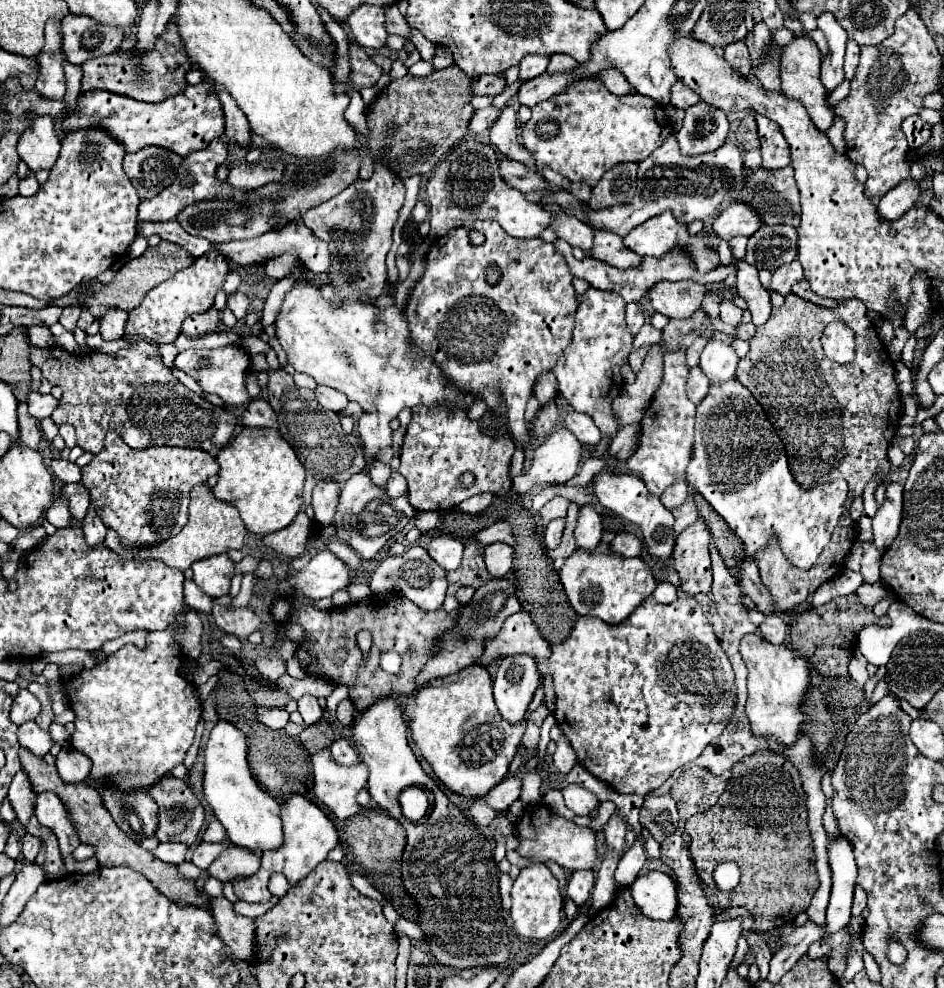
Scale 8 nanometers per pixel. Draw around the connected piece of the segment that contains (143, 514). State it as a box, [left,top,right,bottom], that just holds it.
[81,432,219,550]

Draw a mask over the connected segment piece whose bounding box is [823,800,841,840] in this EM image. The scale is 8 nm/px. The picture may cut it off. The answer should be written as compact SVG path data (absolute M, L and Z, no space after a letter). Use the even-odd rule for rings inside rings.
M827 800L827 810L825 810L825 814L823 814L823 824L825 824L827 836L829 836L831 840L841 838L839 828L837 828L837 822L835 822L835 816L833 816L833 810L831 810L831 800Z

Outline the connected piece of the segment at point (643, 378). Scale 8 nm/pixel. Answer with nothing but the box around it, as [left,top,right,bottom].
[613,342,663,426]

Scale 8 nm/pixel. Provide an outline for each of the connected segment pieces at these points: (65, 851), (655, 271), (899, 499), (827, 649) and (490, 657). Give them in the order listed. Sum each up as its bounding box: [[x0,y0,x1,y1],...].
[[35,792,81,856],[555,240,737,302],[873,484,903,552],[791,594,889,680],[479,612,549,666]]

